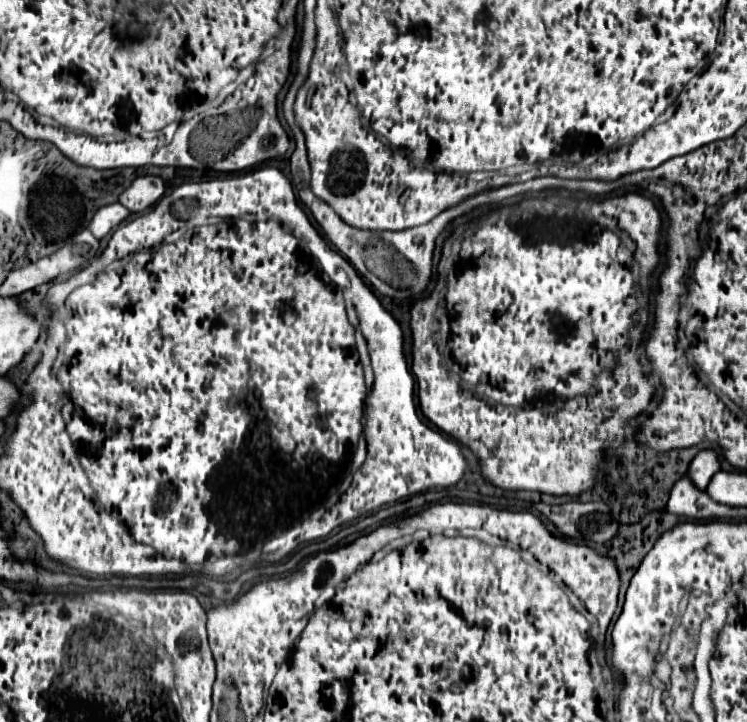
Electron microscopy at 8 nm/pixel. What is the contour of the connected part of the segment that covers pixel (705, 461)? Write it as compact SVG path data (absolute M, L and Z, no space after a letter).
M700 451L694 461L690 463L688 467L688 479L694 483L696 489L706 489L708 481L712 479L712 475L720 469L720 463L718 463L718 457L714 451Z

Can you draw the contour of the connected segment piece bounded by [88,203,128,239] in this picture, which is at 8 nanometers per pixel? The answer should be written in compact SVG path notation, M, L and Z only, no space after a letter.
M112 203L112 205L100 207L100 209L94 213L88 229L92 231L92 235L94 235L96 239L102 239L106 233L112 231L112 227L116 227L118 223L122 223L126 217L128 217L128 213L124 211L124 207L122 207L120 203Z

